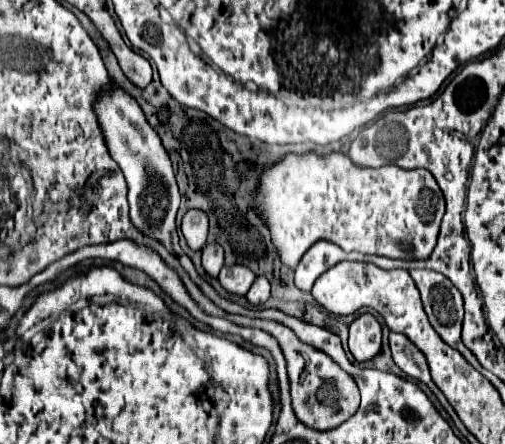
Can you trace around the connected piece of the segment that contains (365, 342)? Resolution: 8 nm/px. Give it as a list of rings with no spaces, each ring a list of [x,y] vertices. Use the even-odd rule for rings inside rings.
[[[371,313],[349,325],[349,351],[359,363],[373,359],[381,351],[381,325]]]

